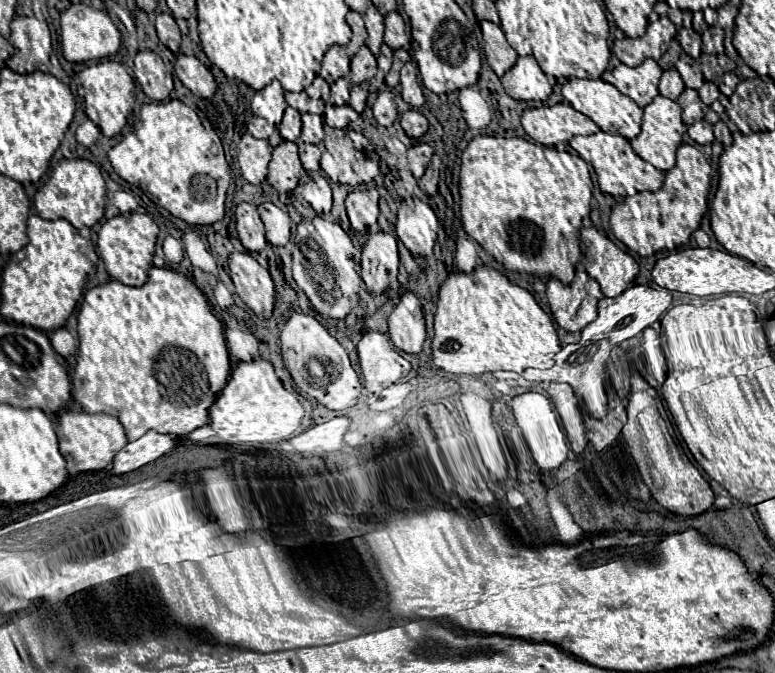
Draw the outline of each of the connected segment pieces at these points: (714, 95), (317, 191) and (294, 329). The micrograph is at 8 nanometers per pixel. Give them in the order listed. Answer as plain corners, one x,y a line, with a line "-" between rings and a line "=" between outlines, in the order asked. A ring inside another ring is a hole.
706,81
701,89
698,90
698,94
703,103
709,106
715,100
718,100
721,93
714,83
=
313,173
311,179
305,183
301,195
303,195
303,199
317,211
317,215
321,215
321,217
329,215
333,197
331,197
329,181
327,181
323,175
=
293,313
281,331
281,355
285,369
291,373
297,389
317,399
321,405
341,411
353,407
361,393
361,383
357,373
351,367
347,351
339,345
339,341
329,335
329,331
311,315

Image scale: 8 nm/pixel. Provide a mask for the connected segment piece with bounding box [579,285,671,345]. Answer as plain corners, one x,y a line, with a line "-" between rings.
633,285
613,299
603,297
599,301
599,317
581,331
579,344
588,345
597,343
601,339
609,339
615,345
625,339
631,339
639,335
645,327
651,327
655,321
659,321
661,315
669,309
669,305
671,305
671,293
667,289
653,289
649,285

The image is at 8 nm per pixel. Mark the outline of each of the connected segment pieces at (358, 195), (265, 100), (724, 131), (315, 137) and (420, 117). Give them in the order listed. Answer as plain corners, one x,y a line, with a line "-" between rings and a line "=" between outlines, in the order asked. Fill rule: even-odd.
355,189
347,195
345,199
347,215
351,221
351,227
359,233
375,233
379,231
377,225
377,215
379,215
379,205
377,201
369,195
369,191
=
271,81
265,89
257,91
251,99
251,109
257,117
267,119
271,125
279,125
283,111
287,107
287,101
283,97
283,87
279,81
=
717,121
717,123
713,125
713,131
715,131
715,139
717,139
717,143
721,143
723,147
729,147
729,145
733,143
733,139
731,139
731,131
727,129
727,125
725,125
723,121
=
303,113
303,131
301,131
301,139
305,143
321,143
325,137
323,131
323,117
321,115
313,115
313,113
=
417,109
405,111
399,121
401,121
403,131
405,131
409,137
415,137
415,139
419,139
421,135
425,135
427,129
429,129
427,117
425,117
421,111
417,111

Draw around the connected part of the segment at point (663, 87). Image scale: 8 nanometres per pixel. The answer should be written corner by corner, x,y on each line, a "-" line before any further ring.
669,69
669,71
663,71
663,77
661,77
661,83
659,83
659,93
667,99
677,99
681,93
683,93
685,85
681,81
681,75
675,71
675,69

